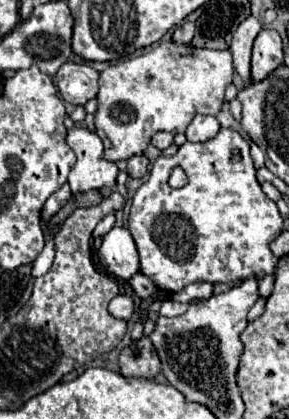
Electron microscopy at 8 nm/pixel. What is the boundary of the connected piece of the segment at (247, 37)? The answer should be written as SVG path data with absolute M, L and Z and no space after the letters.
M247 16L239 28L233 34L231 40L231 54L233 54L233 66L237 70L237 74L243 78L243 82L251 82L249 80L249 64L251 64L251 46L253 40L257 38L261 30L261 22L255 16Z

